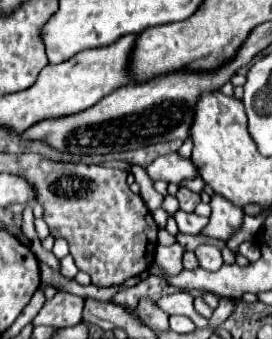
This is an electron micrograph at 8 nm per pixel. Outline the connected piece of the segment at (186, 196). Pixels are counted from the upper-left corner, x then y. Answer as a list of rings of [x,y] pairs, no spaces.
[[[184,187],[178,191],[176,197],[178,197],[178,201],[180,201],[180,209],[186,211],[186,213],[192,213],[194,207],[200,203],[200,195],[194,193],[194,191],[188,191],[188,189],[184,189]]]

